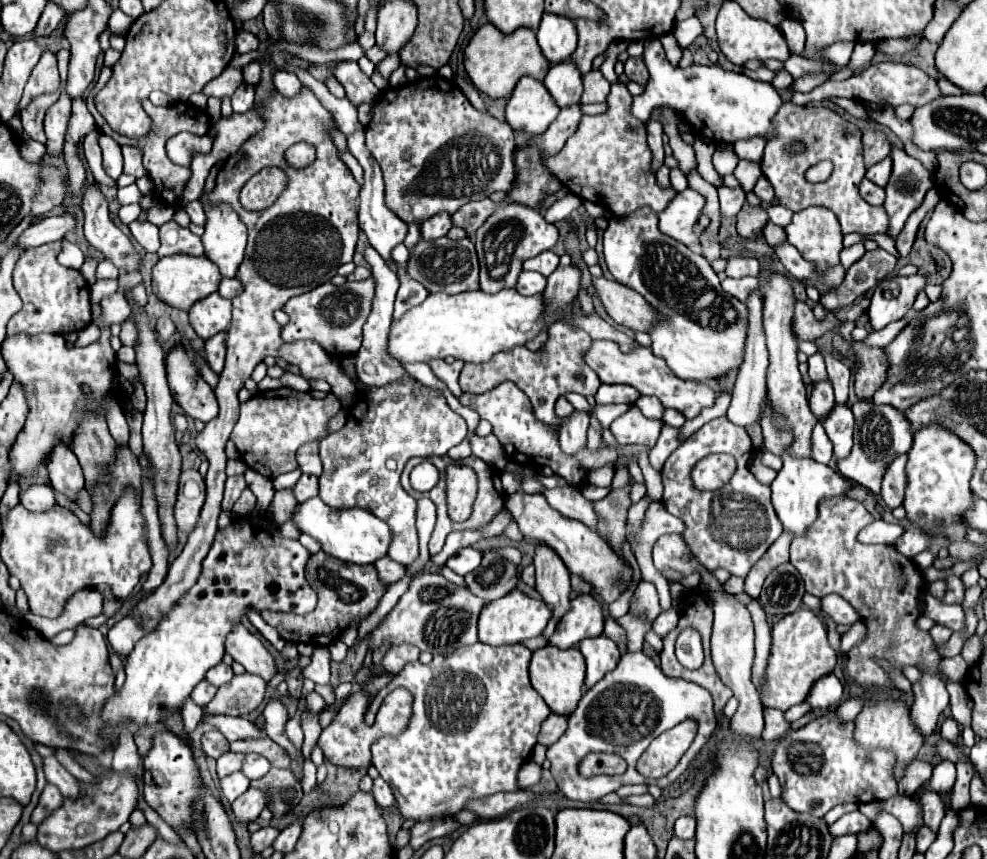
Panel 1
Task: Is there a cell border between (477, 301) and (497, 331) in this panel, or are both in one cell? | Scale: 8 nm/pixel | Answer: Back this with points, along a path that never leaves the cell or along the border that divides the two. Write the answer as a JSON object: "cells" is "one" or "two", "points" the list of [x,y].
{"cells":"one","points":[[486,316]]}

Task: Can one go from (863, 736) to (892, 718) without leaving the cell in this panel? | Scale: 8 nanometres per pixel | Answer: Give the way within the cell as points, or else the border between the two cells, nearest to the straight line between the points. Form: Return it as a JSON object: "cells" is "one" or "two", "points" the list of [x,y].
{"cells":"one","points":[[878,728]]}

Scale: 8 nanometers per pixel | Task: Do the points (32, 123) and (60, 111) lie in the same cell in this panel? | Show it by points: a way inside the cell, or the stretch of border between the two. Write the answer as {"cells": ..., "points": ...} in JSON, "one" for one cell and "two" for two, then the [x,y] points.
{"cells":"two","points":[[46,145],[47,137],[44,131],[44,119],[47,110],[59,99],[59,90]]}

